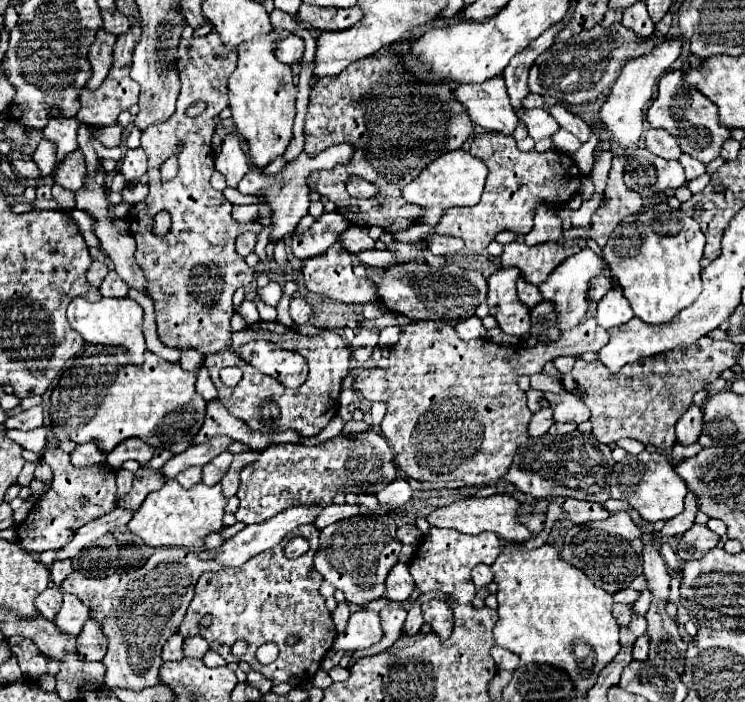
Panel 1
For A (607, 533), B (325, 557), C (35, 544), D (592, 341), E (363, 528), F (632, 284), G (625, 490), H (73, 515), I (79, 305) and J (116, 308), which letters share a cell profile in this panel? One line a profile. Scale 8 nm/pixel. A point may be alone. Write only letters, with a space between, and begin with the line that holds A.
A
B E
C H
D
F
G
I J

